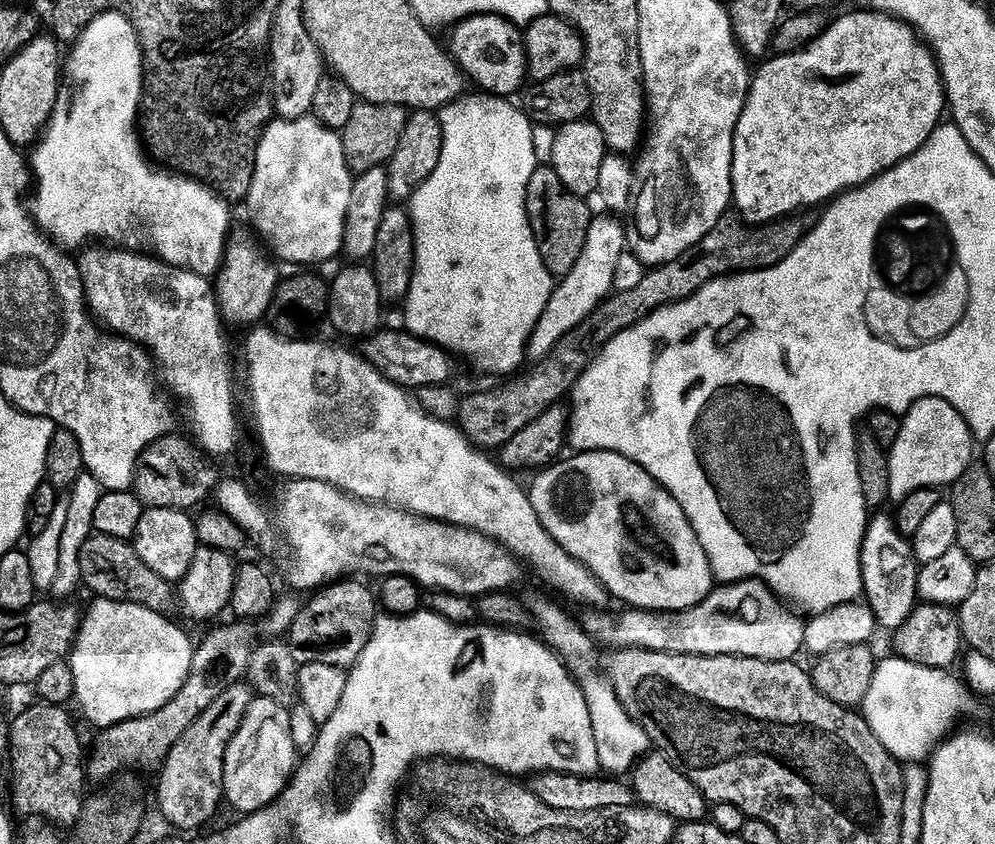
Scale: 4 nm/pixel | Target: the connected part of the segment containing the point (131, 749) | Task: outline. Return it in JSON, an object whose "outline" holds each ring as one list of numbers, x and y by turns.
{"outline":[[232,622,216,628,204,641,199,641,198,647,192,653,192,673,186,678,182,690,149,716,136,716,121,724,115,724,103,729,99,733,96,745,90,748,90,755,86,760,86,776,89,781,97,780,104,784,123,772,148,772,159,769,164,759,174,750,176,743,198,722,210,705,214,703,218,694,226,691,230,685,239,684,247,677,250,658,256,653,257,625,252,622]]}

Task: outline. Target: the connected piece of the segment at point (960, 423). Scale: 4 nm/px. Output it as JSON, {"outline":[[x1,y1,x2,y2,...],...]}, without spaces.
{"outline":[[927,396,914,402,911,410,903,413,900,433,888,452,889,501,904,500,923,488,944,488,956,484,962,474,973,467,974,437,966,418,942,398]]}

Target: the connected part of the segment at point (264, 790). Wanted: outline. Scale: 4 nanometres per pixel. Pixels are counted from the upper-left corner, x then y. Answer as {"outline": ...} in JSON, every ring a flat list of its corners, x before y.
{"outline":[[263,698,253,699,250,710,246,710,242,726,238,726,238,734,230,742,224,759,224,800,236,814,251,814,269,808,278,797,283,796,289,780,298,767,298,753,294,746,294,738,290,734,289,709,283,708,278,702]]}

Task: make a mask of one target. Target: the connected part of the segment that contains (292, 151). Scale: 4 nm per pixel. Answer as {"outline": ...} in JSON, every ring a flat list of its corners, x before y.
{"outline":[[311,114,296,120,276,118,265,128,260,139,254,182,250,186,246,207,252,215,253,226,264,235,263,243,277,257,280,255,292,264,320,264,331,256,341,255,353,181,341,133,331,132]]}

